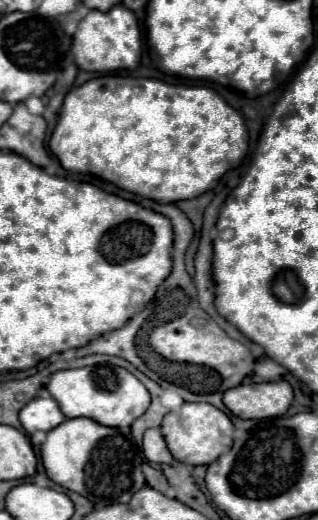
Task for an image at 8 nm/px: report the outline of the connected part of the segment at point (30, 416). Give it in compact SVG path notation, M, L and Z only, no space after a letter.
M35 397L31 403L27 403L21 413L19 413L19 421L23 425L23 429L31 435L35 431L51 431L55 429L59 423L65 421L59 405L55 399L51 397Z

